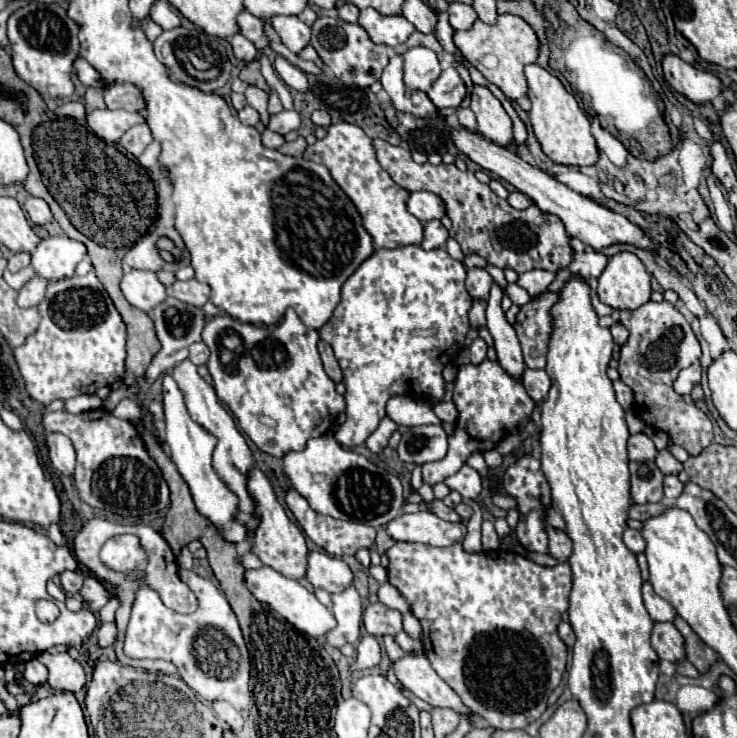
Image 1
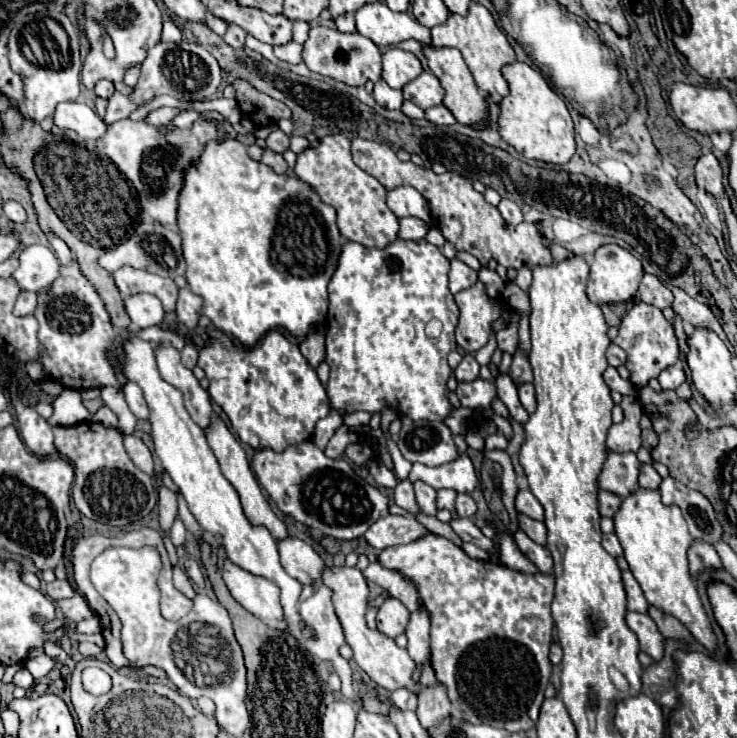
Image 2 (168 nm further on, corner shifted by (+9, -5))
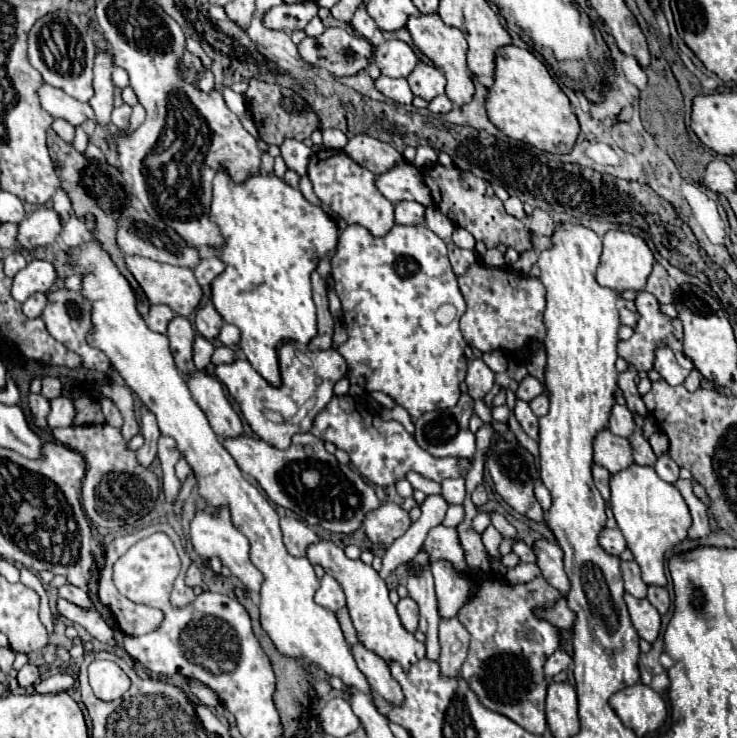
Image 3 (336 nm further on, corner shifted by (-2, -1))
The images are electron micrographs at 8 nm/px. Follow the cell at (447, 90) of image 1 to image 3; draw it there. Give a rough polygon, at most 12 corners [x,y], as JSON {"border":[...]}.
{"border":[[419,61],[409,73],[411,91],[431,101],[445,93],[445,75]]}

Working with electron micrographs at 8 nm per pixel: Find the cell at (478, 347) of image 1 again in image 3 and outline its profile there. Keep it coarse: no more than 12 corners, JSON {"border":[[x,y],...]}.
{"border":[[481,359],[469,363],[465,383],[475,401],[493,389],[495,373]]}

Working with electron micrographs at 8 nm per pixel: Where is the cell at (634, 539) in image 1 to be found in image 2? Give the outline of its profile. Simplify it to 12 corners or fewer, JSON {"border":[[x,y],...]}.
{"border":[[614,533],[604,535],[602,547],[612,557],[624,553]]}

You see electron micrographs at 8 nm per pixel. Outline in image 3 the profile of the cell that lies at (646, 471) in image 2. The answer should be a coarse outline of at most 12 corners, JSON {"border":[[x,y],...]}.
{"border":[[641,427],[627,441],[635,463],[655,463],[649,441]]}

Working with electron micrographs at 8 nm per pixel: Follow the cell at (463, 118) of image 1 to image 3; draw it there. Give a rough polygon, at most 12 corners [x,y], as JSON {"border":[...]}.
{"border":[[443,93],[429,101],[429,111],[443,115],[453,109],[451,99]]}

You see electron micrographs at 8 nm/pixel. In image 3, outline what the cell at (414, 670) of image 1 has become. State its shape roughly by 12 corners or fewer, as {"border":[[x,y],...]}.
{"border":[[333,541],[307,547],[345,591],[363,643],[411,667],[425,645],[405,627],[385,581]]}

